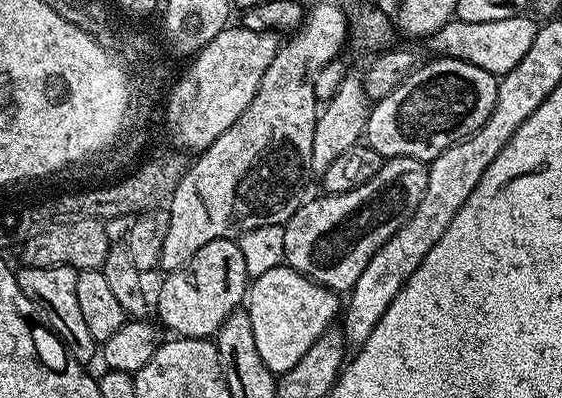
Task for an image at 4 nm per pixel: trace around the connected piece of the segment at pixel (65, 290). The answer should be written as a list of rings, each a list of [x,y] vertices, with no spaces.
[[[24,266],[16,270],[16,282],[22,288],[22,292],[38,311],[49,330],[58,335],[68,350],[69,356],[81,364],[88,364],[92,357],[97,357],[98,344],[90,336],[86,328],[86,319],[82,316],[78,305],[78,292],[76,291],[77,271],[71,266],[51,266],[50,268],[34,268]]]

